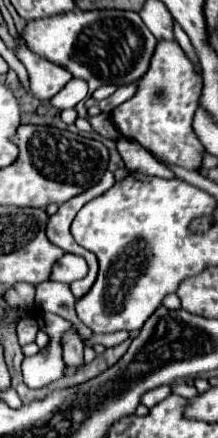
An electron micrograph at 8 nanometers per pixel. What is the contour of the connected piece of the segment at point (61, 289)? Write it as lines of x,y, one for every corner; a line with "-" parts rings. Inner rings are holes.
44,281
36,287
36,307
40,311
56,313
70,321
78,333
82,333
84,339
90,339
94,333
76,317
76,297
70,293
70,287
66,283
56,283
56,281

